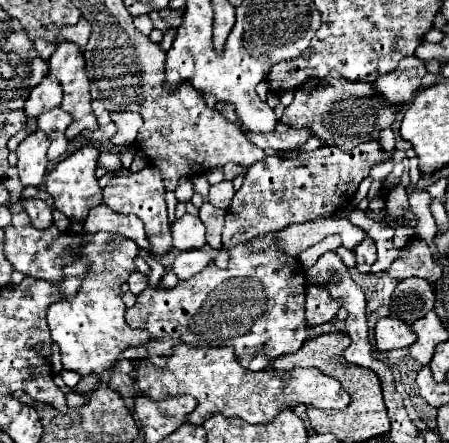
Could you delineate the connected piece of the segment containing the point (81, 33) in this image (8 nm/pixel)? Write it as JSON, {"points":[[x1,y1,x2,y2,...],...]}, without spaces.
{"points":[[80,19,76,25,60,27,56,43,60,43,60,41,74,41,80,49,84,49,88,37,90,37,90,25,86,23,86,19]]}

